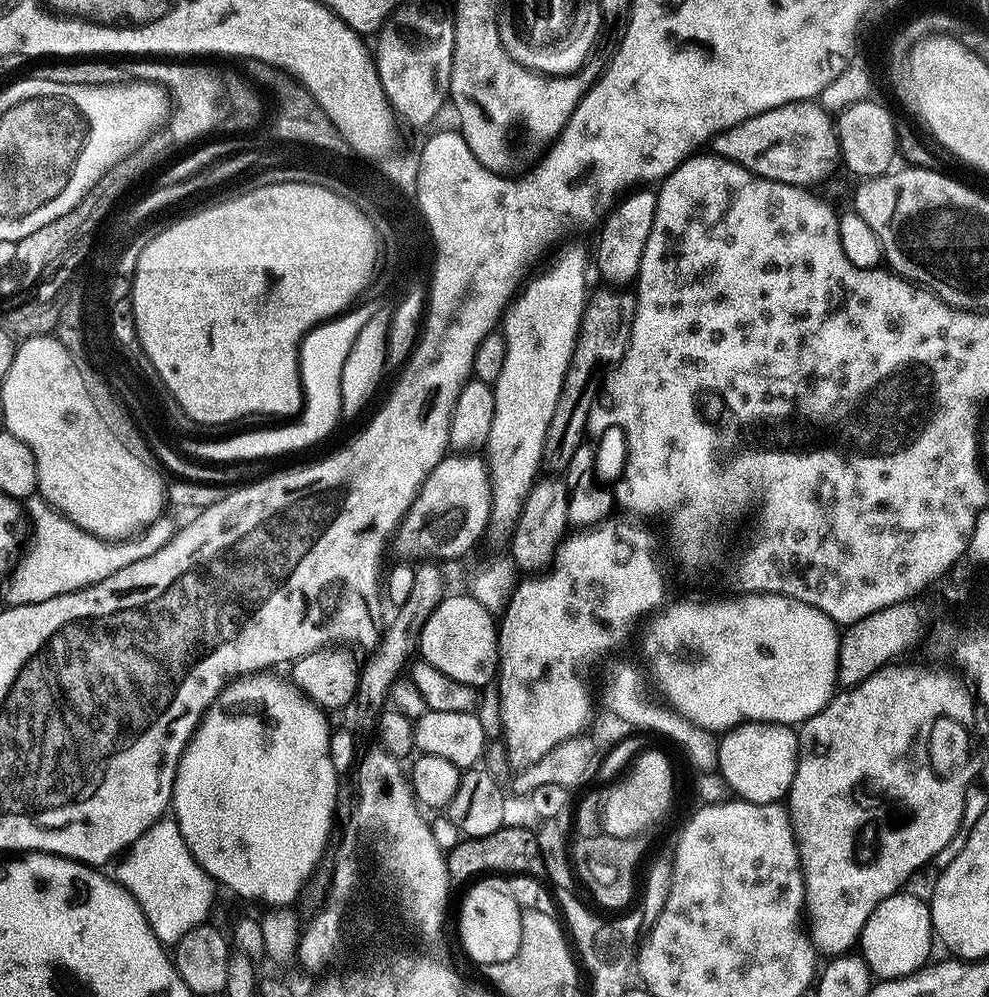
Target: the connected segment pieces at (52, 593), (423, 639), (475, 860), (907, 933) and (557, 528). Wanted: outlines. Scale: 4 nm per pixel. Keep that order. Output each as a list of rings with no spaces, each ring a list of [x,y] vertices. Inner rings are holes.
[[[37,494],[35,496],[29,496],[26,501],[26,514],[30,519],[30,544],[32,540],[32,546],[27,554],[23,555],[23,558],[19,561],[19,564],[15,567],[12,580],[12,587],[8,592],[12,595],[10,598],[12,604],[33,604],[34,602],[46,602],[46,598],[54,598],[58,594],[70,594],[74,590],[79,588],[85,588],[85,586],[94,586],[94,582],[102,582],[102,578],[110,578],[110,574],[118,574],[118,570],[122,570],[122,566],[130,566],[134,562],[138,562],[145,555],[143,551],[135,550],[140,544],[141,537],[139,535],[129,536],[127,540],[103,540],[98,538],[94,534],[90,534],[86,530],[82,530],[78,526],[74,526],[74,522],[70,522],[61,512],[56,511],[43,496]]]
[[[471,594],[464,596],[445,595],[439,606],[431,614],[429,620],[422,628],[420,634],[419,655],[430,666],[438,666],[442,674],[457,679],[458,682],[466,682],[477,690],[484,690],[488,683],[495,681],[500,667],[500,633],[498,631],[497,617],[482,602],[478,602]]]
[[[506,824],[493,834],[463,837],[445,855],[448,879],[453,884],[463,885],[471,878],[488,874],[488,871],[504,872],[503,874],[526,875],[540,880],[546,875],[544,860],[540,852],[536,832],[524,826]]]
[[[901,890],[874,906],[874,914],[870,914],[870,918],[866,918],[866,926],[862,926],[858,952],[868,963],[873,977],[893,980],[914,974],[929,963],[932,944],[934,933],[929,901],[919,900]]]
[[[541,479],[533,484],[526,502],[522,506],[522,514],[518,518],[516,528],[510,537],[511,559],[517,569],[526,571],[528,574],[540,574],[545,571],[544,567],[551,565],[556,559],[561,544],[566,539],[569,531],[568,523],[568,486],[563,479]]]

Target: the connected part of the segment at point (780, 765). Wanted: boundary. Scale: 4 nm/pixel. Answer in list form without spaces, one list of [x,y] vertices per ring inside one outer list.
[[[749,722],[729,728],[719,741],[718,771],[739,799],[755,804],[774,804],[787,797],[800,757],[800,738],[795,727]]]

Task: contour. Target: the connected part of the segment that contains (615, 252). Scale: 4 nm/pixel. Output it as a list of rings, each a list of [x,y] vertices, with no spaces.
[[[633,190],[613,207],[599,225],[600,237],[596,240],[596,268],[603,283],[608,286],[628,286],[640,273],[642,250],[646,250],[646,238],[650,238],[650,226],[654,224],[656,192]]]

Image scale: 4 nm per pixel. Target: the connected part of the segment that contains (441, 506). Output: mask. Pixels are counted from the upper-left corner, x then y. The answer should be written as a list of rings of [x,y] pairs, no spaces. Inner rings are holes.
[[[448,454],[434,466],[410,506],[407,522],[401,523],[394,533],[394,546],[396,542],[398,551],[409,552],[417,558],[441,556],[444,560],[456,560],[466,555],[480,539],[485,539],[491,492],[487,463],[478,457],[476,454]],[[424,516],[440,517],[433,524],[427,524]]]

